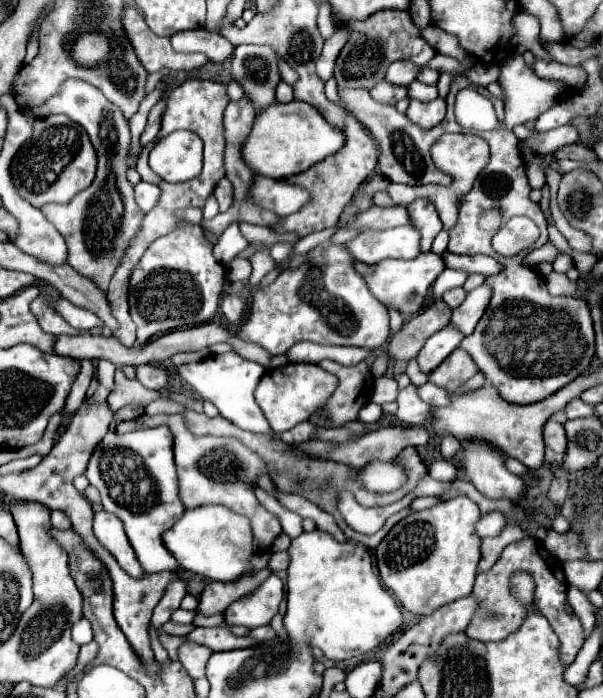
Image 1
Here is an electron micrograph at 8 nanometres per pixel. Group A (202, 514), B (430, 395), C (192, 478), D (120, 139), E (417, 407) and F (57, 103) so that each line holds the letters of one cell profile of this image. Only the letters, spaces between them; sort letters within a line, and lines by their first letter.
A
B
C
D F
E

